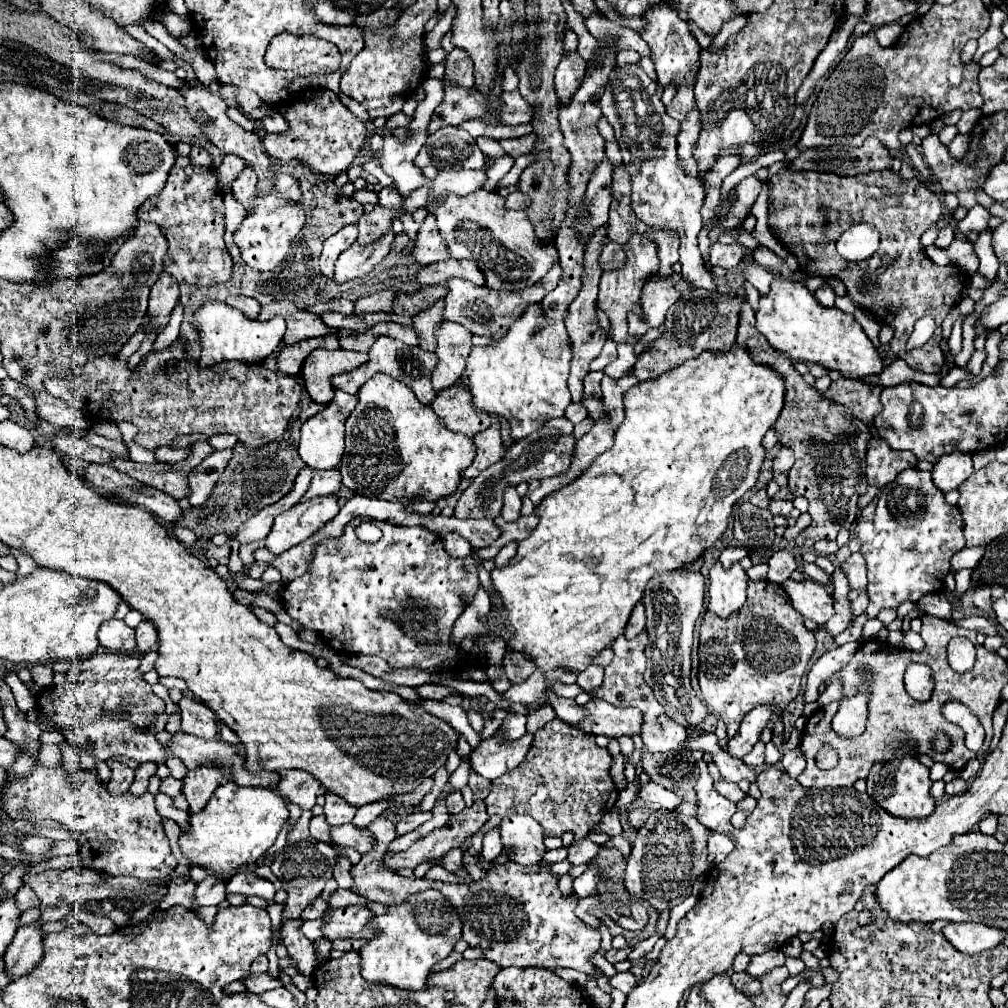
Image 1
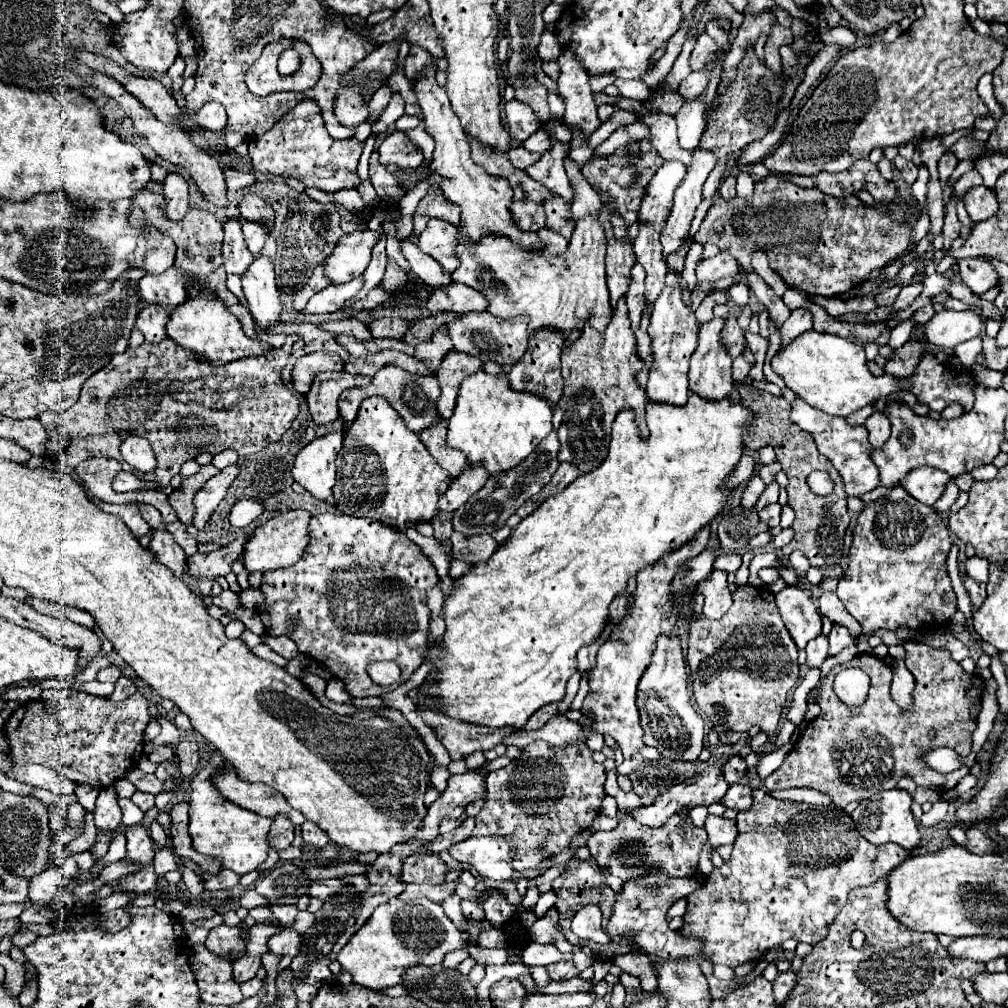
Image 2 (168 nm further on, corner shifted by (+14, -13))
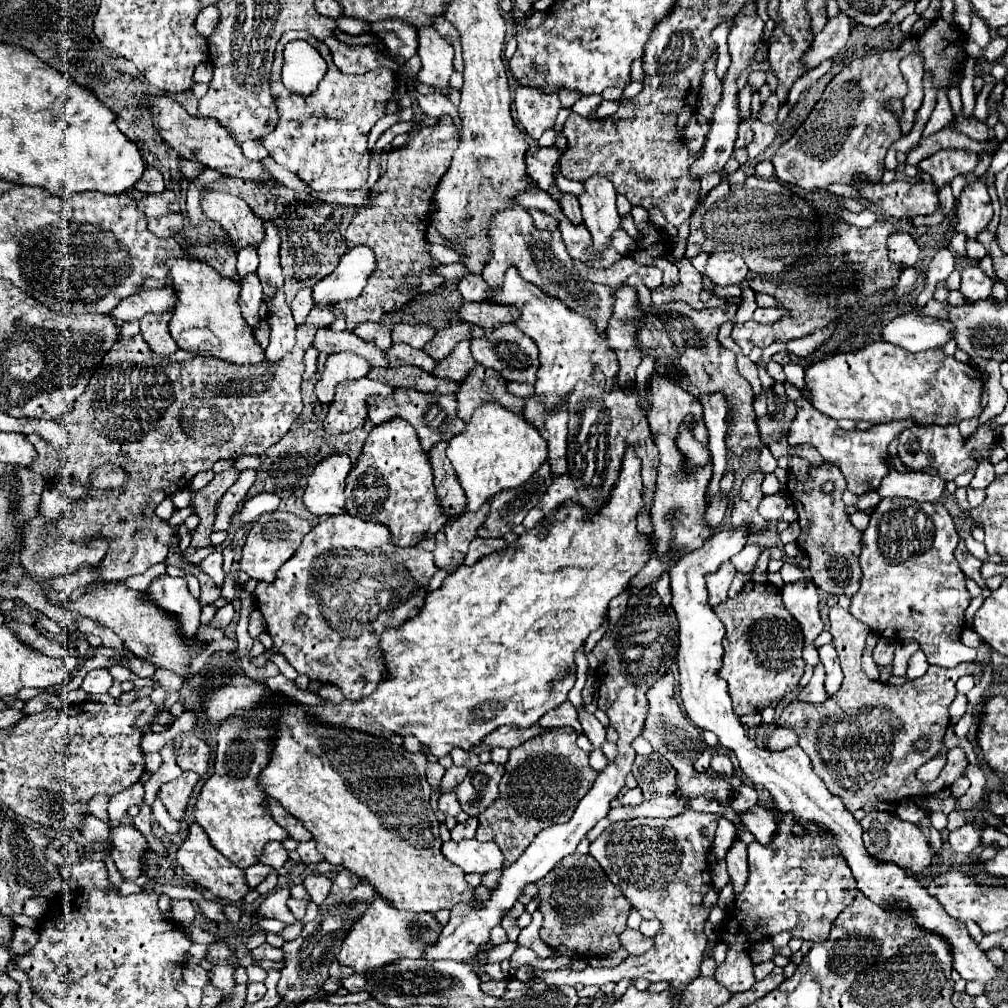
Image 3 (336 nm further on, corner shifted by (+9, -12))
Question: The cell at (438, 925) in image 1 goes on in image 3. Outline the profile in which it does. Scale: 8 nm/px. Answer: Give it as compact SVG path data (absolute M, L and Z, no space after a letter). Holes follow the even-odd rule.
M373 898L367 912L353 924L349 934L341 944L337 960L343 966L351 966L357 974L381 968L399 958L421 958L425 948L435 942L441 934L441 926L433 914L411 914L405 910L395 910L381 898Z

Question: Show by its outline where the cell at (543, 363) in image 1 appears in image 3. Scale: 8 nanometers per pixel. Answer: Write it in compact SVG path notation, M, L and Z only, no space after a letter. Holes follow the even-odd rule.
M485 404L473 414L467 430L449 442L447 458L457 472L461 488L465 490L467 510L477 512L497 492L517 488L527 482L547 460L547 446L541 434L527 424L523 416L517 416L497 404Z

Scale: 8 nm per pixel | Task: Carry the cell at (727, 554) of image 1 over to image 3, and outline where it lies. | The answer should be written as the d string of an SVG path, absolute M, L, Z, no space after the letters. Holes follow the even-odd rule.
M747 544L739 554L735 554L731 558L731 562L735 564L735 568L739 572L755 572L755 566L757 566L757 558L761 556L761 548L757 544Z

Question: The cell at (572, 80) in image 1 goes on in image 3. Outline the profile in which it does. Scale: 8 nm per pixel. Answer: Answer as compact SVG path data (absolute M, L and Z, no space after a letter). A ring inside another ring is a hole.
M563 194L561 198L561 204L563 204L563 212L565 216L573 222L573 226L577 224L583 224L583 216L581 216L581 208L579 208L579 202L573 194Z

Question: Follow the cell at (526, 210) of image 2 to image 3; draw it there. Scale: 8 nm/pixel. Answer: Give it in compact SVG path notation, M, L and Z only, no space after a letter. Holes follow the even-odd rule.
M531 210L529 214L531 214L537 228L543 228L543 230L557 230L559 228L557 220L551 214L545 214L545 212L539 212L539 210Z

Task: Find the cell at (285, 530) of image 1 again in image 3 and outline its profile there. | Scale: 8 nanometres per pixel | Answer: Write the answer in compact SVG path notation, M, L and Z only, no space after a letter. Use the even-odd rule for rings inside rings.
M289 512L263 514L247 534L247 542L243 546L243 554L239 560L241 570L249 574L249 578L255 578L257 582L273 582L281 564L285 564L295 554L303 536L309 530L311 530L311 524L295 514L289 514Z

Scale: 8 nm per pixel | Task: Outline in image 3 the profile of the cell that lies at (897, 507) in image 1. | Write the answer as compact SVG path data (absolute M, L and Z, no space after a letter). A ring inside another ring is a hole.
M891 498L879 502L871 514L869 526L861 538L859 564L863 570L861 588L851 598L851 614L865 622L875 634L891 642L919 642L929 664L953 668L963 662L973 662L977 650L961 644L961 630L965 626L965 610L969 606L969 592L965 588L965 574L961 574L953 550L957 548L959 534L947 508L939 502L921 504L909 498Z

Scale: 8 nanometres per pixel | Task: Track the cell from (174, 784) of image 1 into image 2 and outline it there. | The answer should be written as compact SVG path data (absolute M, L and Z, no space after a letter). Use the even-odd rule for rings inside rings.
M136 791L132 795L132 801L142 809L142 811L148 811L154 807L154 795L152 793L142 793L142 791Z

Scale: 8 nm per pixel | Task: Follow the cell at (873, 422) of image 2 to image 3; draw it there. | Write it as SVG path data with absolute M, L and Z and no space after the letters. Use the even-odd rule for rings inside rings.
M889 460L889 464L891 464L891 472L885 476L881 486L877 488L877 494L881 496L881 500L885 500L885 498L909 498L909 500L915 500L915 502L937 502L939 496L943 494L945 480L941 476L929 476L929 474L923 474L923 472L899 474L899 472L895 472L891 460Z

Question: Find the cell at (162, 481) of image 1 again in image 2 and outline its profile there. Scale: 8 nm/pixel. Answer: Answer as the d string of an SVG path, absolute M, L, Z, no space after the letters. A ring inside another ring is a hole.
M202 465L196 475L182 479L182 485L168 495L168 503L176 511L176 515L182 523L186 523L186 525L192 523L192 517L194 517L192 497L202 487L202 483L208 481L208 477L212 477L216 473L218 473L218 469L214 465Z

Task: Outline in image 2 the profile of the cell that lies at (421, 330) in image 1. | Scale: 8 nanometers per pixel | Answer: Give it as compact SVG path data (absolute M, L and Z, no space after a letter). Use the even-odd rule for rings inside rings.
M440 325L440 327L432 333L432 339L416 345L414 357L420 359L430 371L438 371L440 361L444 359L444 355L446 355L450 349L452 349L452 343L450 343L450 339L448 339L448 331L446 331L444 325Z

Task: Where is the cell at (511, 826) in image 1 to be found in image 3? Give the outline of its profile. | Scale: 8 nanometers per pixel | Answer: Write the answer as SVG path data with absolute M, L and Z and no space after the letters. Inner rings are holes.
M477 838L461 842L447 840L441 850L449 862L463 868L465 872L487 874L501 868L503 864L503 852L499 850L499 846L493 842L479 842Z

